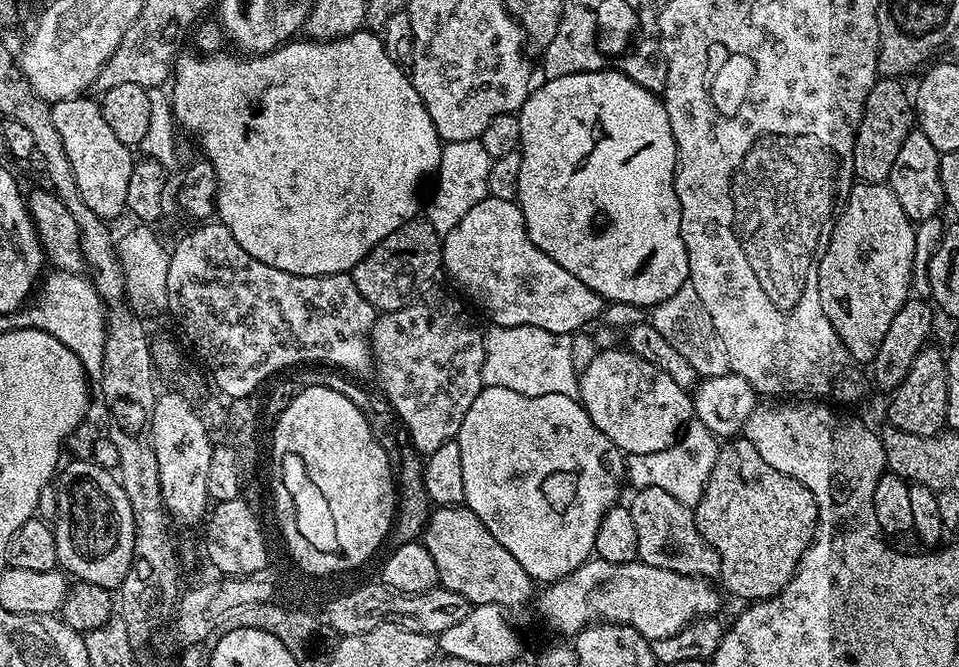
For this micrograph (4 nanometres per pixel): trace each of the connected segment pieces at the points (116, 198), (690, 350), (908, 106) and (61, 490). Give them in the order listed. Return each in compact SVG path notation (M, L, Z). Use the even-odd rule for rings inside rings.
M87 95L75 96L69 100L57 100L52 104L52 117L58 134L62 134L62 146L66 146L66 158L70 158L70 166L74 166L74 178L78 182L78 190L82 194L82 202L94 210L103 220L112 222L121 211L127 209L127 186L134 163L133 149L127 144L118 142L114 130L110 130L106 118L102 114L99 103L95 99L88 100Z
M691 282L683 284L678 294L670 294L670 298L651 309L650 322L658 334L694 366L697 377L721 376L729 371L726 346L722 346L722 338L718 338L718 330L714 330L714 322L710 322L710 314L706 314L706 306L702 306L702 298L698 298L698 290L694 290Z
M877 79L870 95L866 97L866 106L856 131L853 177L861 184L885 183L894 166L894 158L898 158L898 150L902 150L902 142L906 142L908 135L914 131L915 124L914 100L909 89L907 92L896 80Z
M69 459L67 463L63 465L55 481L58 514L54 527L59 567L73 577L76 575L77 581L109 590L119 589L121 582L126 578L126 570L130 570L134 550L134 514L130 510L130 498L126 498L126 490L122 490L119 479L109 469L98 466L92 460Z

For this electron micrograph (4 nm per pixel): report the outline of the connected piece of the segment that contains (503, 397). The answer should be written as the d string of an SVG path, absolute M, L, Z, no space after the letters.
M485 386L481 388L478 398L474 398L470 410L466 410L466 418L462 418L462 426L455 439L462 450L462 479L466 485L464 504L483 522L486 530L490 530L490 534L494 534L494 538L498 538L498 542L502 542L502 546L506 546L506 550L510 550L510 554L518 558L518 566L522 566L522 570L526 570L533 581L560 580L588 561L596 546L596 535L602 518L619 501L616 499L620 496L620 483L623 485L626 480L626 456L609 436L602 434L602 430L594 426L594 422L588 417L588 411L577 397L566 394L527 396L517 394L515 390L502 390L502 386Z

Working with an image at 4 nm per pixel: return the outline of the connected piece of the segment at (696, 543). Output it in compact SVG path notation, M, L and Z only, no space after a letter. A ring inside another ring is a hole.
M641 488L631 494L632 501L627 507L630 518L634 518L634 531L638 534L636 554L639 563L658 566L658 570L674 570L674 574L700 576L709 582L719 581L720 559L698 530L693 509L666 494L666 490Z

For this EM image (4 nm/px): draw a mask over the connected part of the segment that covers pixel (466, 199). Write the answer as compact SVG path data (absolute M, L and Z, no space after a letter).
M479 140L466 142L447 142L440 150L440 166L434 173L436 189L432 192L432 201L428 204L426 219L434 230L445 234L458 226L458 222L466 217L478 202L488 196L488 179L493 158L486 154Z

